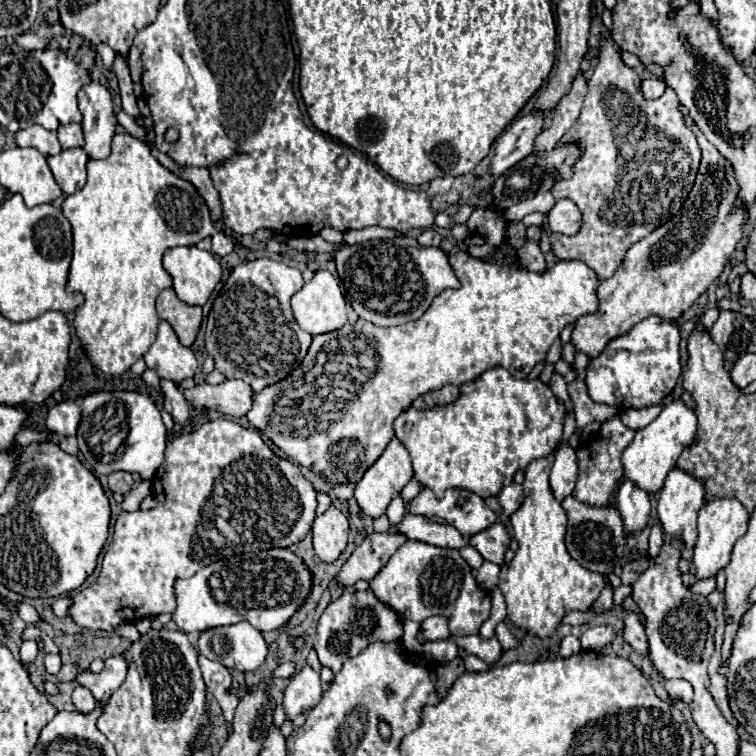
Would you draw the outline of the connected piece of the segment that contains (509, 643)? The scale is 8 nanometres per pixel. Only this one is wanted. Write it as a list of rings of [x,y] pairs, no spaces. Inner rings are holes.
[[[504,621],[498,623],[498,627],[496,627],[496,637],[498,637],[498,641],[500,641],[500,645],[502,645],[504,649],[514,649],[514,647],[520,645],[520,639],[518,639],[514,633],[508,631],[508,627],[506,627]]]

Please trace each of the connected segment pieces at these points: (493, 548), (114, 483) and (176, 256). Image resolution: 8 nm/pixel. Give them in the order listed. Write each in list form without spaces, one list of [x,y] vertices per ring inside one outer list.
[[[496,521],[492,527],[472,535],[468,539],[468,545],[472,545],[484,557],[484,561],[502,565],[504,555],[506,555],[508,547],[510,547],[508,527],[502,521]]]
[[[116,471],[108,475],[108,487],[112,493],[120,493],[120,495],[128,495],[132,489],[132,475],[124,473],[124,471]]]
[[[174,247],[164,253],[164,269],[174,279],[174,291],[186,305],[204,305],[220,283],[220,263],[198,247]]]

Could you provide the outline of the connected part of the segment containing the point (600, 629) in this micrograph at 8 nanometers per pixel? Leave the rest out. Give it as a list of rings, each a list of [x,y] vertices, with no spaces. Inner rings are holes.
[[[598,625],[598,627],[588,627],[580,637],[580,641],[582,641],[582,649],[600,651],[602,647],[610,645],[614,637],[616,637],[616,631],[610,625]]]

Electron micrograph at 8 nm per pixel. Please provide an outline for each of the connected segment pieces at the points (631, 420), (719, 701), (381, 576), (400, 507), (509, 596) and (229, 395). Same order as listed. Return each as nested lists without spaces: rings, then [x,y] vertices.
[[[668,395],[660,405],[654,405],[652,409],[638,409],[638,411],[628,409],[628,411],[622,411],[622,413],[620,413],[620,419],[624,421],[624,425],[628,425],[628,427],[634,429],[634,431],[636,431],[636,429],[642,429],[642,427],[650,425],[650,423],[658,417],[660,409],[662,409],[668,401],[672,401],[672,395]]]
[[[714,673],[714,675],[710,677],[710,681],[712,681],[712,683],[710,683],[710,693],[712,693],[712,697],[714,697],[718,709],[722,711],[722,715],[724,715],[728,721],[732,721],[732,725],[736,725],[736,719],[732,717],[732,711],[730,711],[730,707],[728,707],[728,697],[726,697],[726,677],[720,675],[720,673]]]
[[[406,541],[370,581],[370,589],[406,619],[424,621],[432,615],[448,617],[452,635],[478,635],[482,623],[490,617],[490,593],[476,585],[472,569],[460,553],[422,541]]]
[[[398,495],[398,497],[394,497],[394,499],[390,501],[390,505],[388,505],[388,509],[386,509],[386,515],[388,515],[388,519],[390,519],[390,525],[396,525],[396,523],[404,517],[404,513],[406,513],[406,509],[404,509],[404,499],[402,499],[402,495]]]
[[[554,453],[534,459],[526,467],[526,479],[522,483],[526,501],[510,517],[510,527],[514,531],[514,539],[518,541],[518,551],[506,567],[506,577],[498,583],[508,605],[510,621],[538,637],[550,637],[568,611],[588,611],[590,605],[598,599],[600,591],[606,587],[604,575],[576,563],[566,549],[564,539],[568,517],[560,501],[556,501],[552,495],[548,483],[552,463]]]
[[[240,379],[224,381],[220,385],[202,383],[192,389],[180,387],[180,391],[192,407],[212,409],[230,417],[244,417],[252,407],[252,397],[254,397],[252,387]]]

